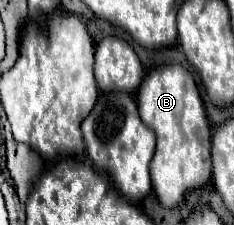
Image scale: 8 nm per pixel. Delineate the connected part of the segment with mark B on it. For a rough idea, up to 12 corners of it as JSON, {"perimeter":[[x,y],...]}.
{"perimeter":[[186,68],[150,72],[136,100],[174,208],[212,174],[210,124]]}

